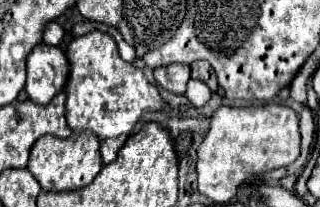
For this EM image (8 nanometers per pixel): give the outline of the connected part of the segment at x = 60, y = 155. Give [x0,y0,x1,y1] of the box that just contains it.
[27,131,103,191]

